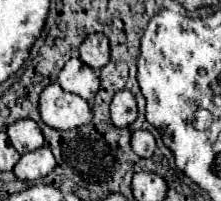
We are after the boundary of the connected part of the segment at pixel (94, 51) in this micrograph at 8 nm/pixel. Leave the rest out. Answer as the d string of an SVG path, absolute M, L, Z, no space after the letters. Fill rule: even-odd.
M90 33L80 45L80 59L92 69L102 69L110 59L110 45L104 33Z

